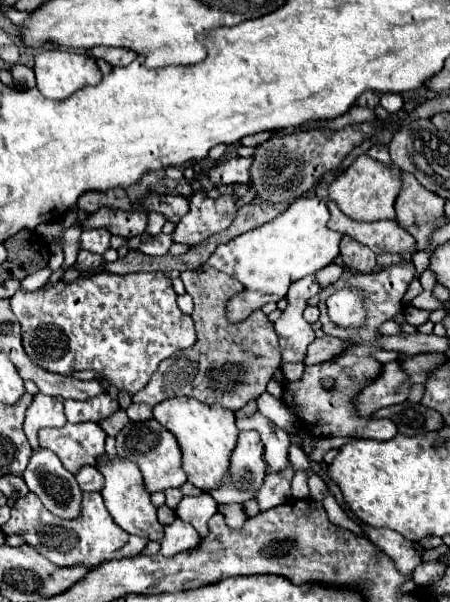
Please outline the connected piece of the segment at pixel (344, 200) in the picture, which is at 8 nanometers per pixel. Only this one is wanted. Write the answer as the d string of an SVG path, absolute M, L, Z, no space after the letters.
M363 154L349 166L345 172L341 172L331 184L329 184L329 200L337 202L341 212L357 222L373 222L373 220L395 220L395 198L399 190L399 174L401 170L395 166L383 166L381 162L369 158Z

